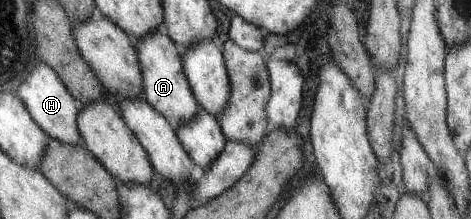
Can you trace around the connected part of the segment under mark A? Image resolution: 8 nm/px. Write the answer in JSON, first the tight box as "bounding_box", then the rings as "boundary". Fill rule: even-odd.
{"bounding_box":[135,27,200,127],"boundary":[[[159,27],[152,33],[136,39],[135,46],[137,58],[140,59],[142,98],[158,114],[170,119],[172,126],[175,127],[196,117],[200,106],[193,97],[192,87],[185,77],[184,67],[180,64],[180,54],[168,37],[160,32]]]}

